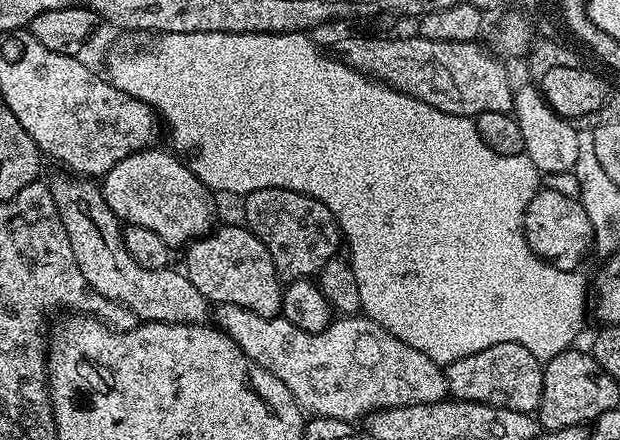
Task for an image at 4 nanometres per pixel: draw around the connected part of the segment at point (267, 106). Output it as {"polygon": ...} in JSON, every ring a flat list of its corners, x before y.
{"polygon":[[294,31,293,33,241,33,240,35,237,33,165,33,164,35,156,34,154,37,147,33,127,33,119,38,123,39,117,40,115,48,107,55,106,78,118,91,125,92,129,97,133,97,155,110,155,114,159,116,162,126,165,128,165,135,171,138,172,145,170,144,170,146,182,156,187,168,206,185,208,191,212,193,224,191,227,195,246,197,246,195,253,193,257,189,289,189,302,195,308,195,318,203,325,204,329,209,329,213,333,213,333,217,337,221,342,238,345,240,346,250,347,247,351,250,349,262,353,273,357,277,357,289,361,293,361,305,363,306,362,314,377,325,381,325,389,333,393,333,393,337,405,341,405,345,413,345,413,349,417,349,417,353,425,353,425,357,429,357,434,363,440,365,452,363,461,357,469,357,469,353,481,353,481,349,489,349,489,345,501,345,501,341,513,341,517,345,525,345,525,349,529,349,529,353,533,353,533,357,537,357,540,361,557,357,562,351,572,350,574,343,571,342,578,337,579,330,583,327,583,318,589,315,589,307,587,311,589,283,587,287,586,281,583,280,581,272,578,270,559,271,553,264,548,263,546,259,539,258,538,255,533,253,533,249,525,237,523,232,523,212,526,211,529,201,533,201,535,192,540,190,541,187,541,183,539,183,541,172,537,169,537,165,533,165,533,161,526,153,522,155,493,153,493,149,489,149,489,145,485,145,485,141,481,141,481,133,477,133,474,118,466,115,441,113,413,97,402,95,399,91,393,90,392,87,387,87,377,79,371,79,369,76,361,74,360,71,354,71,349,64,343,62,342,58,335,57,335,59,330,59,329,56,322,55,319,52,318,45,311,40,312,36,301,31]]}

